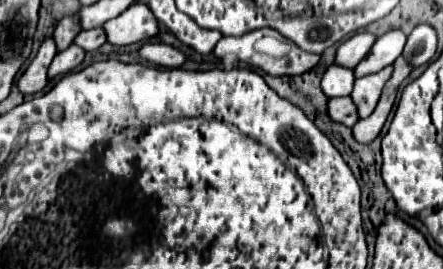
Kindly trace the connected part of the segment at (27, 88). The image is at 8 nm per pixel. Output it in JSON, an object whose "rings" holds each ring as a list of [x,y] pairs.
{"rings":[[[47,38],[41,44],[41,48],[39,48],[35,60],[31,62],[31,66],[19,78],[19,90],[23,94],[37,94],[37,92],[41,92],[47,86],[47,80],[49,80],[47,78],[47,70],[49,70],[51,60],[55,58],[55,54],[57,54],[55,40],[53,38]]]}

